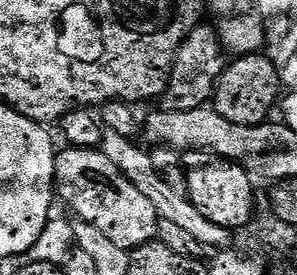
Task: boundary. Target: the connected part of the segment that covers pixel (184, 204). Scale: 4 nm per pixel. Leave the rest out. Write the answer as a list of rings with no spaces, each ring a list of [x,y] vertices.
[[[103,130],[100,150],[108,157],[108,161],[112,161],[112,165],[116,165],[116,169],[120,169],[120,173],[124,173],[124,177],[128,177],[128,181],[132,181],[132,185],[136,185],[136,189],[140,189],[140,193],[144,193],[144,197],[148,197],[148,201],[152,201],[152,209],[156,209],[158,218],[163,224],[171,223],[172,226],[179,227],[188,238],[195,239],[196,242],[203,243],[206,247],[229,248],[231,228],[212,225],[212,221],[208,221],[208,217],[204,217],[204,213],[196,209],[192,200],[183,192],[172,189],[168,181],[164,181],[156,165],[152,165],[151,152],[145,146],[137,147],[136,144],[134,139],[120,137],[120,133]]]

